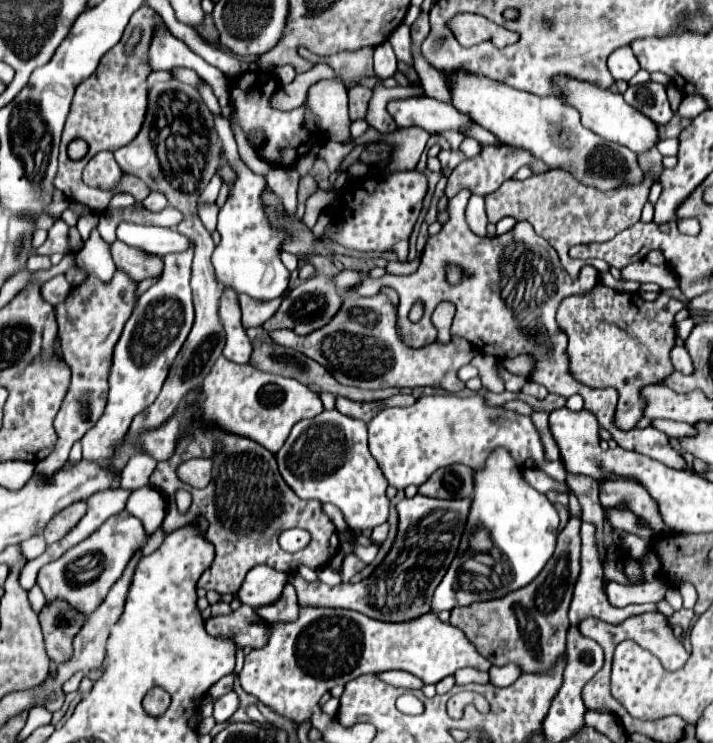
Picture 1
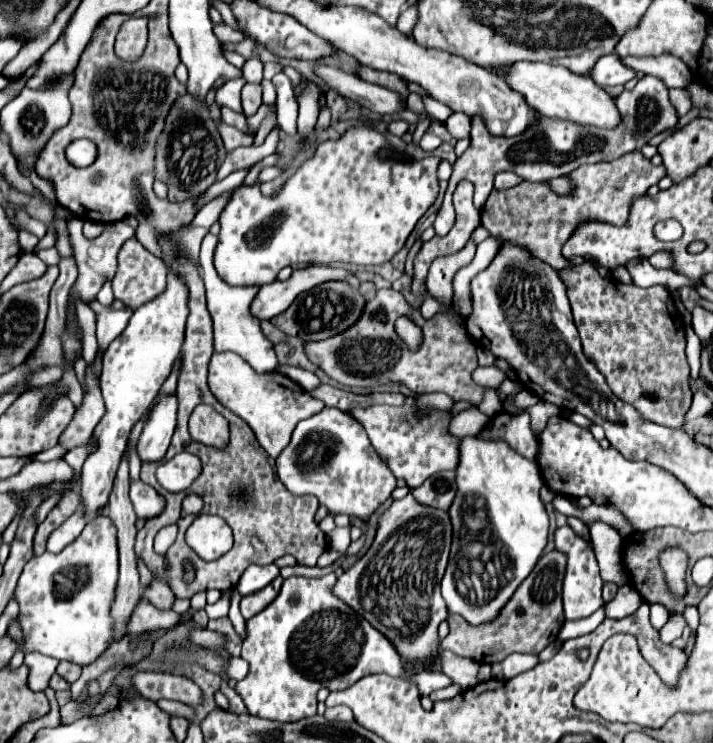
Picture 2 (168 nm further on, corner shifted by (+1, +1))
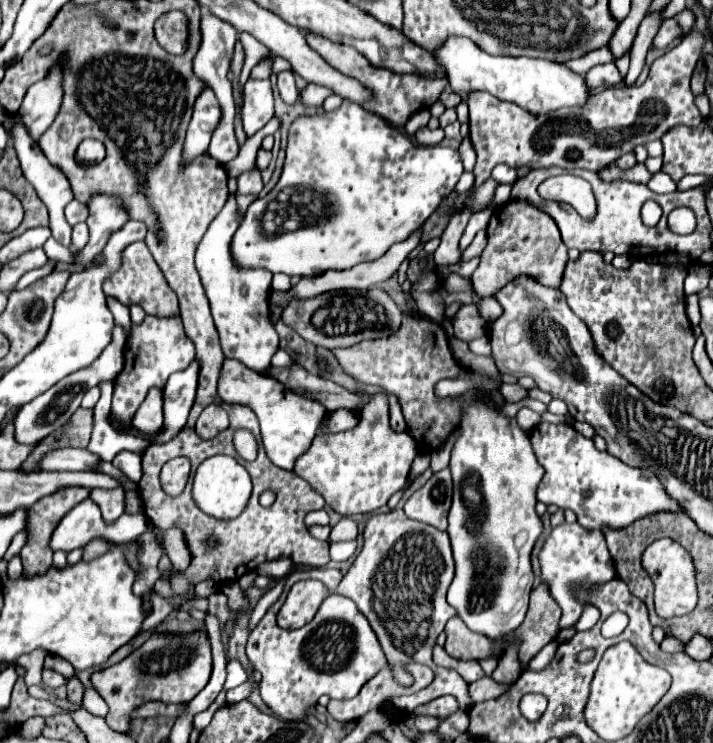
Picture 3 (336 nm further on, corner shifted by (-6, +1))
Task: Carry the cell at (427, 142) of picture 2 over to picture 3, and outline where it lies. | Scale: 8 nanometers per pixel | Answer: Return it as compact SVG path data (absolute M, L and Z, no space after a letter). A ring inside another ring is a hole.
M420 128L416 134L414 134L416 142L422 144L422 146L434 146L434 144L440 144L444 140L444 130L442 128L436 128L436 130L428 130L428 128Z

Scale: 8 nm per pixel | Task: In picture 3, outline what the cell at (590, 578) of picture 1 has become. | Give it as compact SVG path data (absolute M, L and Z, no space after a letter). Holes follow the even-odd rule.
M568 522L554 528L552 534L546 538L546 544L540 552L540 566L542 566L542 580L550 584L552 596L556 602L560 602L562 608L560 628L568 628L576 624L586 608L586 604L578 600L576 586L584 586L584 588L600 586L614 578L604 534L588 532L586 528L580 528L580 524L568 524Z

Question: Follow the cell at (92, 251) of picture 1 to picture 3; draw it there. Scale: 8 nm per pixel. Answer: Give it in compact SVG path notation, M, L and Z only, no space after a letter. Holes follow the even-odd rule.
M108 296L108 308L110 308L110 312L114 314L114 320L116 320L116 324L120 324L120 326L124 326L126 328L126 332L128 332L128 328L130 328L130 312L128 312L128 306L122 306L116 298L112 298L112 296Z

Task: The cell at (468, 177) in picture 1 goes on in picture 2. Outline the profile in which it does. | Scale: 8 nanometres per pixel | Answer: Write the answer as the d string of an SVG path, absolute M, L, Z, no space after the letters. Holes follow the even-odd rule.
M643 76L635 84L635 88L623 90L615 98L615 104L617 104L617 110L621 112L621 124L613 130L589 128L589 126L577 128L575 124L573 124L573 128L565 128L563 120L537 116L535 122L523 134L505 138L505 136L493 136L487 130L485 120L481 116L473 116L471 118L471 146L453 164L453 176L449 180L449 188L445 192L443 206L437 212L437 218L433 224L437 236L447 236L447 232L455 224L455 210L453 210L451 198L453 198L453 192L455 192L459 180L469 180L475 186L473 204L477 206L477 210L481 210L487 196L493 190L493 176L501 170L511 170L527 182L545 182L549 178L565 176L583 164L609 162L609 160L621 158L627 152L641 150L649 142L649 138L653 138L655 134L659 134L667 128L673 128L679 122L679 114L673 108L669 94L667 94L667 86L655 76Z

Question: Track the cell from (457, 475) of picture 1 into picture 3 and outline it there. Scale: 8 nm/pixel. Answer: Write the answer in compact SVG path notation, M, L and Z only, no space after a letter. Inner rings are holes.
M450 468L434 472L434 476L416 490L404 504L408 518L428 522L436 528L446 530L446 516L452 504L452 476Z

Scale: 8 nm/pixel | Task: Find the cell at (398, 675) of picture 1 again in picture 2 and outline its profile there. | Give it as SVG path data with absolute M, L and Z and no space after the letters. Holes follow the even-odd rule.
M439 672L439 674L417 674L411 680L419 686L421 696L427 696L427 694L431 694L437 688L445 688L445 686L453 684L443 672Z

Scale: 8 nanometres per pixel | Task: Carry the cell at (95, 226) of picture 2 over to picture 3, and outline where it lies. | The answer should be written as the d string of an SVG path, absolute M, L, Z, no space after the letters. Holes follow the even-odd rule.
M76 224L74 232L72 232L72 244L80 250L84 248L88 242L88 226L86 224Z

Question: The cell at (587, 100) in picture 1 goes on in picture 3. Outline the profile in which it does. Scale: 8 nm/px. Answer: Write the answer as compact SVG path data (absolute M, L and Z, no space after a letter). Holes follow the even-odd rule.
M450 36L438 50L434 50L434 54L440 58L440 64L444 64L450 88L460 96L468 96L468 92L474 90L486 90L498 100L514 102L532 114L548 114L558 108L586 106L592 96L590 86L580 74L554 60L490 56L472 40L460 36Z

